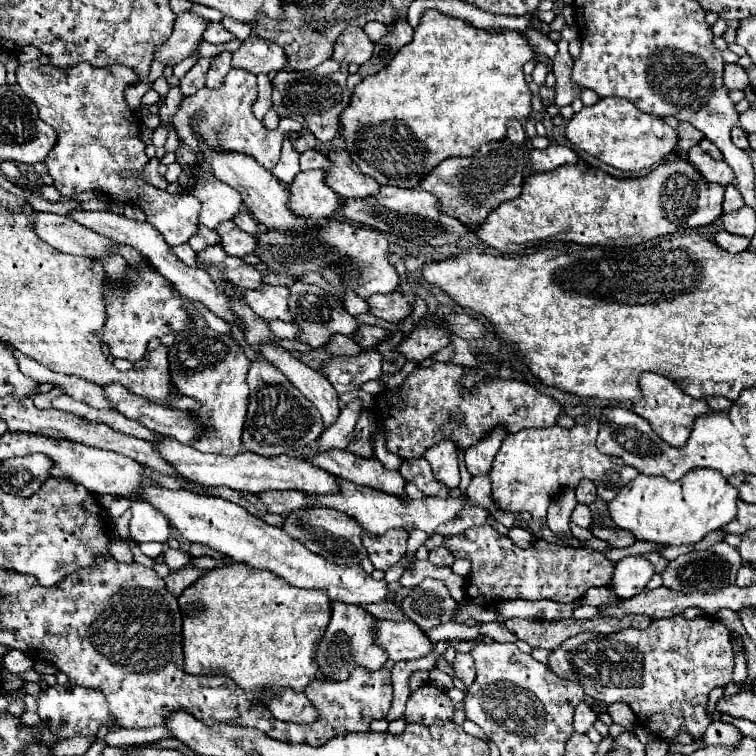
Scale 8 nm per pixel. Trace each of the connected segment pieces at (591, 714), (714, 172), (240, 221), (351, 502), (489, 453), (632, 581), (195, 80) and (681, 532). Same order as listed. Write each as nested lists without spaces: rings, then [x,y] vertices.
[[[580,702],[574,712],[574,730],[580,734],[586,734],[592,728],[592,724],[596,722],[596,718],[598,718],[598,714],[592,710],[592,706],[588,702]]]
[[[694,146],[688,150],[688,160],[690,160],[690,164],[694,164],[694,168],[698,168],[698,172],[708,182],[728,186],[734,180],[734,172],[730,172],[730,166],[724,160],[714,160],[706,152],[702,152],[700,146]]]
[[[238,212],[238,214],[234,216],[234,224],[236,224],[240,230],[248,232],[248,234],[256,234],[256,230],[258,230],[258,222],[256,222],[248,212]]]
[[[340,480],[340,488],[342,490],[338,494],[308,496],[308,502],[316,500],[320,506],[340,510],[340,512],[356,518],[362,524],[362,528],[366,532],[372,532],[372,534],[384,534],[392,528],[418,528],[418,530],[424,530],[426,534],[434,534],[434,530],[438,526],[448,524],[448,522],[458,518],[458,514],[464,510],[464,502],[472,506],[472,500],[462,498],[462,496],[448,498],[448,500],[442,500],[442,498],[436,498],[436,496],[424,496],[422,500],[406,500],[406,498],[400,498],[400,496],[394,496],[394,494],[378,492],[374,488],[350,484],[346,480]]]
[[[498,426],[496,430],[492,428],[482,440],[478,440],[478,444],[472,444],[468,450],[466,450],[466,468],[472,476],[476,474],[484,474],[484,472],[490,472],[492,468],[492,460],[506,436],[506,428],[504,426]]]
[[[642,554],[626,556],[616,564],[614,572],[614,592],[620,598],[632,598],[646,588],[650,578],[654,576],[654,566]]]
[[[200,58],[188,72],[186,76],[180,80],[180,88],[184,96],[192,96],[196,94],[200,88],[204,88],[204,80],[206,80],[206,72],[210,68],[210,64],[214,62],[214,58]]]
[[[708,468],[690,470],[676,482],[662,476],[640,474],[618,492],[608,504],[608,510],[616,528],[632,532],[638,540],[690,546],[734,520],[738,512],[738,492],[734,492],[734,486],[720,472]]]

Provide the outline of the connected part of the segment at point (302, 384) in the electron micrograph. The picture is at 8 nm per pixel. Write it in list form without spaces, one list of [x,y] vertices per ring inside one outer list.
[[[266,346],[264,356],[272,360],[272,364],[278,366],[280,372],[286,374],[286,378],[318,408],[324,428],[334,424],[340,416],[338,406],[338,392],[332,388],[332,384],[322,376],[320,372],[308,368],[298,358],[294,358],[290,352],[286,352],[282,346]]]

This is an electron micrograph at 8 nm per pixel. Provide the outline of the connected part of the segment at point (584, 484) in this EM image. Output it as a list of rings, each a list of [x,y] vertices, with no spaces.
[[[582,480],[576,486],[576,500],[584,502],[584,504],[590,504],[594,498],[596,498],[596,486],[594,486],[594,482],[592,480]]]

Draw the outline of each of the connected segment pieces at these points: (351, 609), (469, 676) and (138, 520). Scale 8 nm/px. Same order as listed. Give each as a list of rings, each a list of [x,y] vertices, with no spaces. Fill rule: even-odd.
[[[332,604],[332,620],[326,628],[324,640],[318,646],[316,658],[320,664],[320,674],[324,674],[328,680],[346,680],[352,672],[354,666],[364,666],[368,670],[376,670],[384,666],[388,660],[384,648],[378,648],[374,634],[376,634],[376,624],[378,620],[366,612],[360,606],[354,604]]]
[[[456,654],[456,660],[454,660],[454,672],[456,676],[460,676],[464,680],[466,686],[470,686],[476,678],[476,668],[474,668],[474,660],[470,654]]]
[[[146,502],[132,504],[132,520],[130,520],[130,538],[140,542],[166,542],[170,538],[170,522],[166,516],[158,512],[158,508],[150,508]]]

